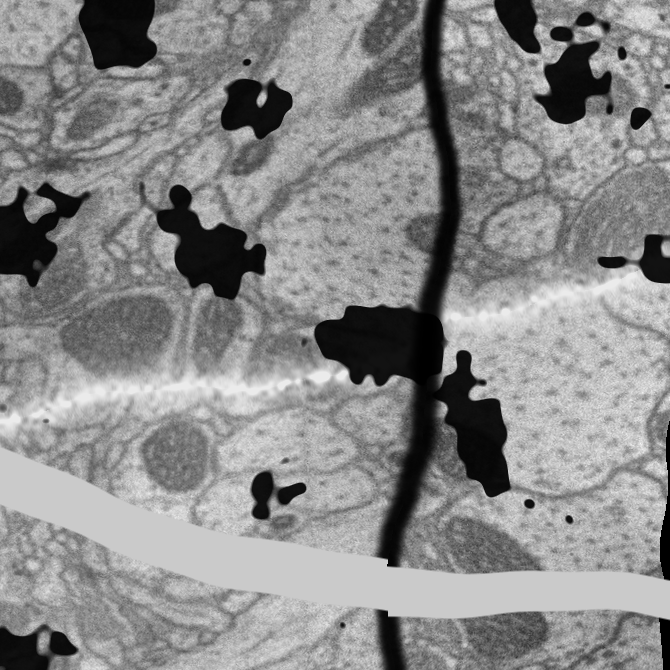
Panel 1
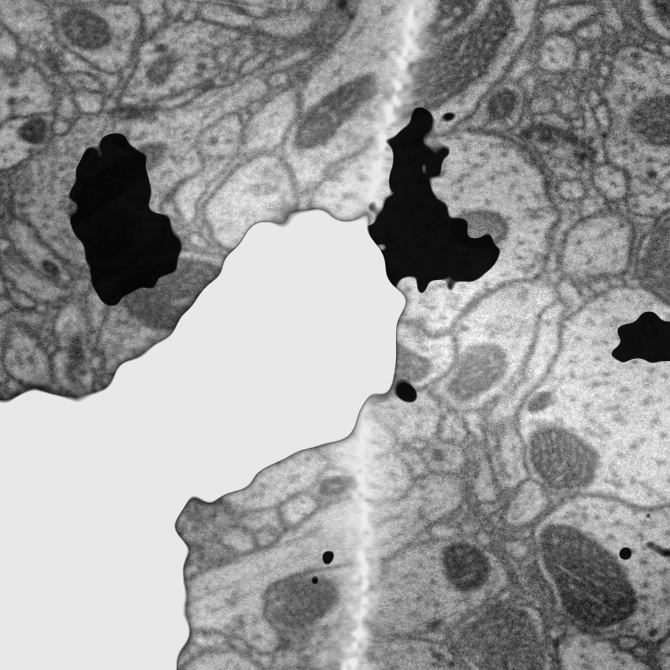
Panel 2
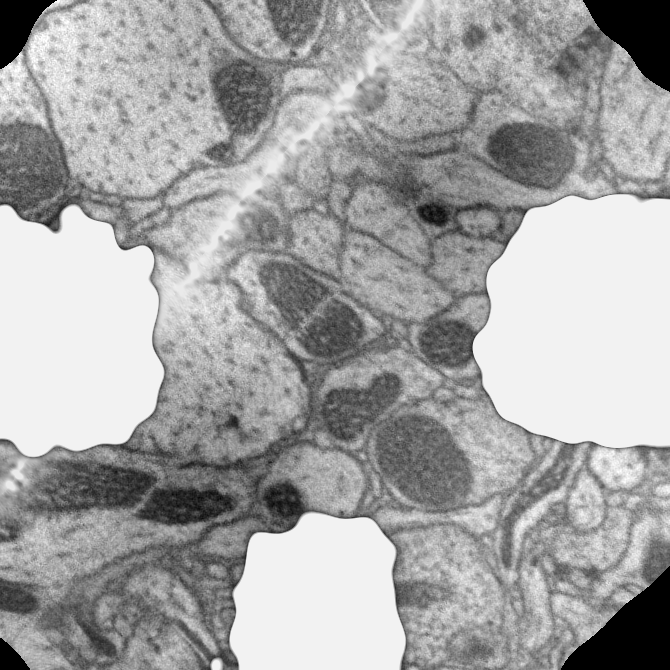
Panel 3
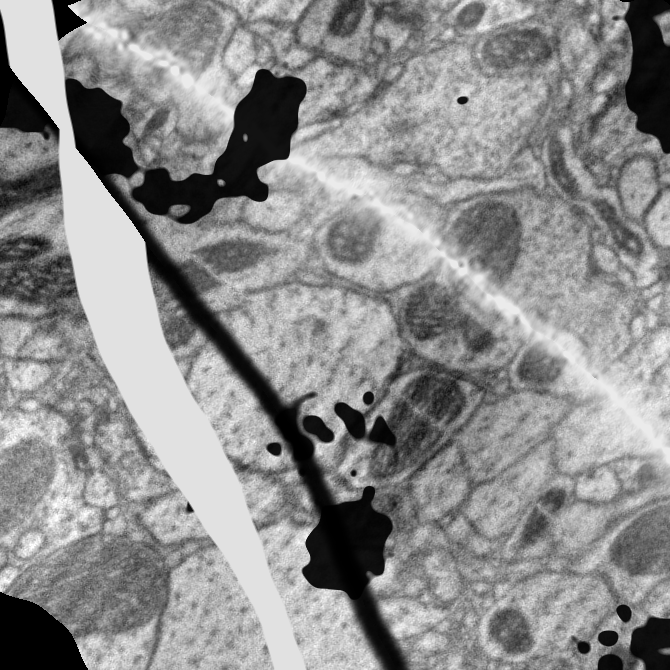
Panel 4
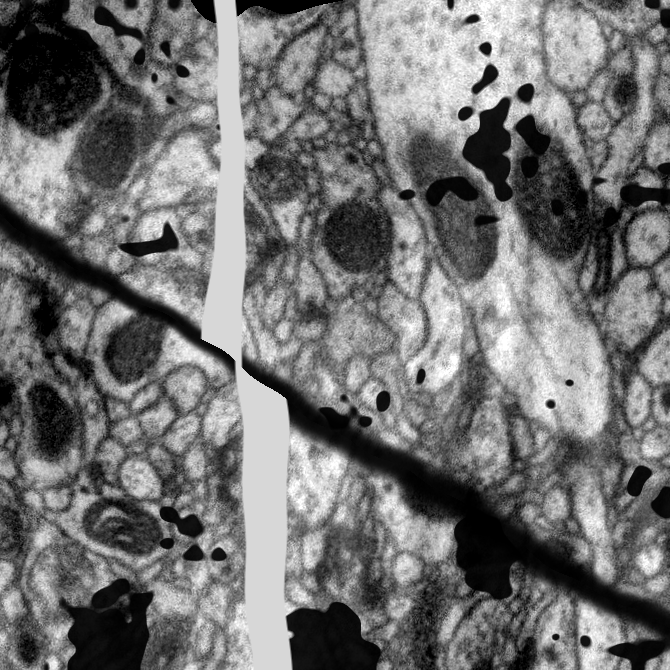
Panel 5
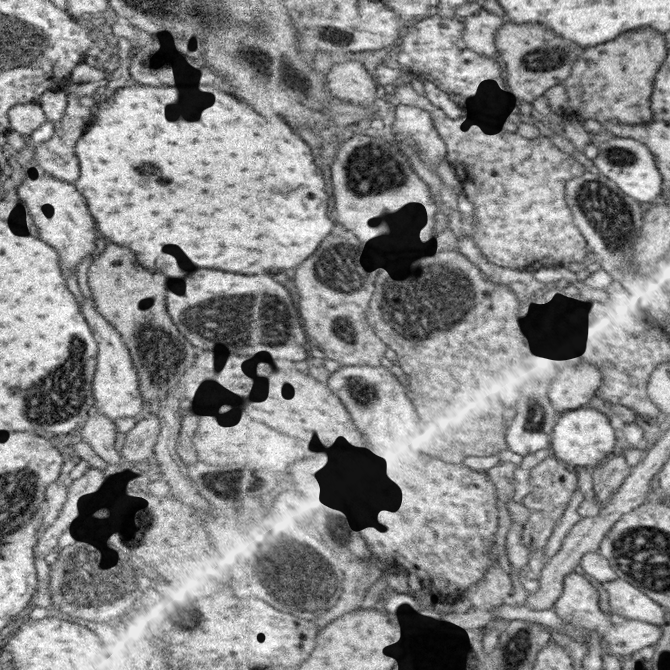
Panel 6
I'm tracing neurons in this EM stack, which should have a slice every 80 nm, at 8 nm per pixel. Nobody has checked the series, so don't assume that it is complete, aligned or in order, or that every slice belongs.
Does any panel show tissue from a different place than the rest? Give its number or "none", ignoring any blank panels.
5

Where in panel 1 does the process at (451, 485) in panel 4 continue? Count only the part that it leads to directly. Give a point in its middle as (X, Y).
(377, 421)

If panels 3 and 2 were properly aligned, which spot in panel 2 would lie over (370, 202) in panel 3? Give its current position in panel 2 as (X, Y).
(388, 485)

